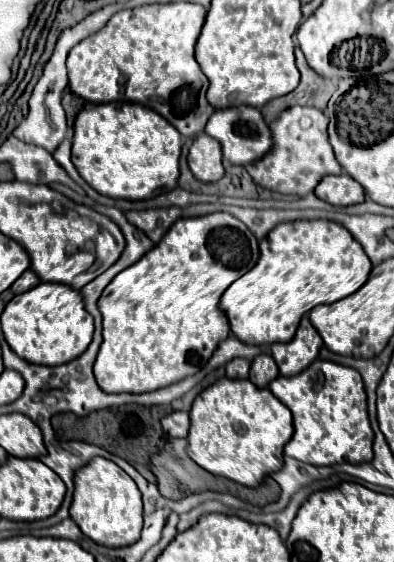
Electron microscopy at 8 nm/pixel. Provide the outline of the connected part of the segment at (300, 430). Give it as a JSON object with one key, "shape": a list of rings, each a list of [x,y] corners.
{"shape":[[[313,361],[293,377],[277,377],[269,391],[293,413],[295,433],[285,445],[285,455],[309,465],[367,463],[373,459],[373,429],[367,417],[367,395],[361,375],[333,361]]]}

